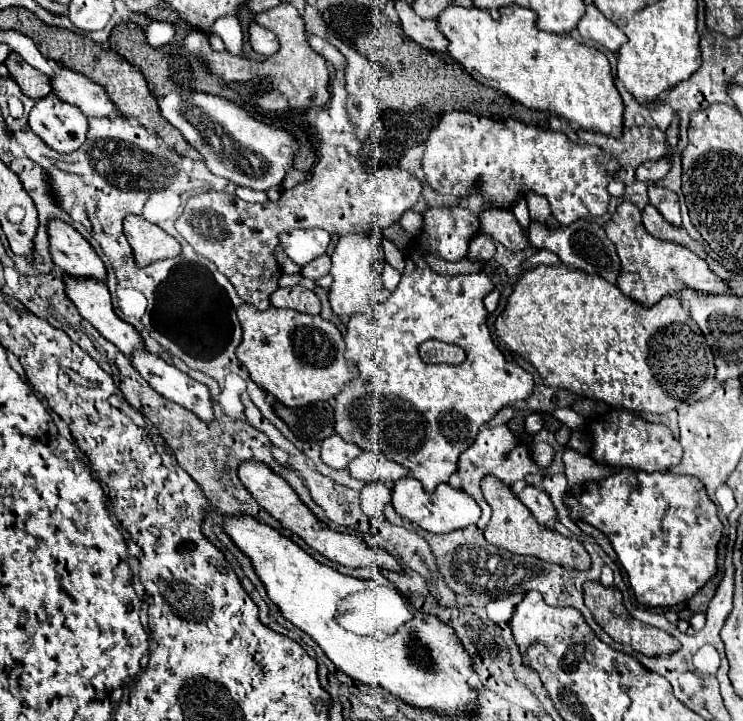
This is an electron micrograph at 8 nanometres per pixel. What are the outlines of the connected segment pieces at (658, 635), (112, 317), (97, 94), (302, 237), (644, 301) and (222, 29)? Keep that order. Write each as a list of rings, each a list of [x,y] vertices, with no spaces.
[[[586,582],[584,584],[584,604],[592,610],[594,620],[602,626],[602,630],[616,642],[620,644],[628,644],[632,646],[636,652],[644,654],[644,656],[662,656],[662,654],[672,654],[676,650],[680,650],[680,642],[674,640],[670,634],[666,634],[664,630],[646,626],[638,620],[634,620],[628,610],[622,604],[622,594],[616,588],[606,588],[600,582]]]
[[[64,274],[62,276],[62,282],[66,286],[66,294],[68,298],[74,302],[74,306],[78,308],[80,316],[86,318],[106,340],[110,340],[114,346],[118,346],[126,356],[132,354],[134,348],[144,348],[142,344],[142,338],[140,334],[134,330],[134,326],[130,326],[128,322],[120,320],[112,308],[112,300],[110,300],[110,292],[108,292],[108,286],[104,282],[98,282],[98,280],[90,280],[90,278],[74,278],[74,276],[68,276]]]
[[[62,68],[56,70],[54,76],[50,76],[50,84],[52,84],[52,94],[56,94],[56,98],[74,104],[76,108],[82,110],[84,116],[106,118],[118,112],[116,106],[108,100],[106,90],[82,74]]]
[[[310,228],[310,230],[290,230],[286,234],[280,234],[278,244],[284,248],[284,254],[304,268],[308,262],[318,258],[326,252],[330,242],[330,234],[322,228]]]
[[[622,200],[616,214],[610,218],[610,222],[604,226],[606,236],[614,242],[618,258],[620,258],[620,276],[616,286],[624,296],[630,300],[636,300],[642,306],[652,306],[664,296],[678,296],[684,288],[692,288],[700,294],[726,294],[726,282],[722,282],[708,264],[698,258],[692,250],[686,246],[658,240],[650,236],[640,220],[640,210],[628,202]]]
[[[226,16],[214,22],[214,32],[222,38],[226,50],[234,56],[242,56],[242,28],[238,18]]]

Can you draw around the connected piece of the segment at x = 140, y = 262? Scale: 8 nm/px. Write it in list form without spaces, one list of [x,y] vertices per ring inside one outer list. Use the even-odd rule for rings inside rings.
[[[134,214],[126,216],[124,234],[132,246],[134,264],[138,268],[180,254],[180,244],[156,224],[146,222],[142,216],[134,216]]]

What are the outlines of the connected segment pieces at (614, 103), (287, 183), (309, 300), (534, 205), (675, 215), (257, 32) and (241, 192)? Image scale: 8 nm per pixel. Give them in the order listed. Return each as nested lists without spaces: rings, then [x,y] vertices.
[[[518,4],[504,6],[498,10],[498,18],[492,18],[490,12],[478,10],[476,6],[464,8],[464,6],[448,6],[438,14],[438,30],[448,40],[448,54],[460,62],[472,78],[476,78],[480,84],[490,86],[498,92],[508,94],[516,102],[532,108],[532,110],[544,110],[552,112],[568,122],[576,122],[580,128],[590,132],[600,132],[606,136],[620,136],[622,134],[622,112],[624,104],[622,98],[614,86],[614,78],[610,72],[610,64],[602,52],[596,48],[578,44],[572,36],[564,34],[552,34],[536,28],[536,14],[532,10],[526,10]]]
[[[290,168],[288,172],[286,172],[286,178],[282,180],[282,188],[284,190],[290,190],[290,188],[294,188],[296,184],[300,184],[300,182],[304,182],[306,180],[306,174],[304,172],[300,172],[300,170],[296,170],[296,168]]]
[[[292,286],[292,288],[278,288],[272,296],[270,296],[270,304],[276,308],[290,308],[290,310],[298,310],[310,316],[320,314],[320,300],[318,296],[304,288],[304,286]]]
[[[528,194],[526,200],[529,209],[529,215],[532,221],[540,222],[544,224],[550,216],[550,206],[548,202],[542,198],[542,196],[536,196],[536,194]]]
[[[650,186],[648,188],[648,198],[650,204],[658,208],[658,212],[674,226],[682,226],[680,220],[680,204],[678,204],[678,196],[672,190],[666,190],[662,186]]]
[[[252,23],[249,28],[249,43],[258,53],[266,57],[276,53],[279,49],[277,36],[268,28]]]
[[[236,188],[236,196],[246,200],[246,202],[266,202],[268,196],[266,192],[256,192],[256,190],[250,190],[250,188]]]

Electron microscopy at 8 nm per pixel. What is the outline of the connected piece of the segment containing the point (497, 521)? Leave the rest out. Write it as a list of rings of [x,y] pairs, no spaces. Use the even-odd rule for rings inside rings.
[[[486,476],[482,480],[482,494],[484,494],[484,500],[488,502],[488,506],[492,508],[492,518],[484,530],[484,536],[490,544],[494,544],[500,550],[514,552],[514,554],[536,556],[550,564],[568,566],[570,570],[590,570],[590,556],[588,556],[586,548],[578,540],[566,538],[550,528],[540,526],[534,520],[534,516],[530,514],[530,510],[526,510],[526,506],[502,482],[498,482],[492,476]]]

